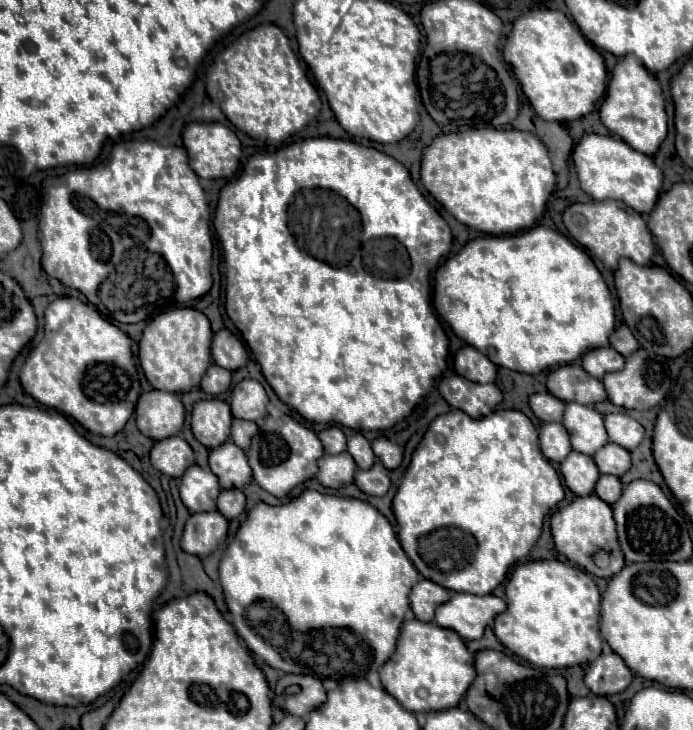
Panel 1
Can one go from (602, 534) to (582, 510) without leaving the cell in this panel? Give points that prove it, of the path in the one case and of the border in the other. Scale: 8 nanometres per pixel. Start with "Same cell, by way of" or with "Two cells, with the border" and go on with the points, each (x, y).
Same cell, by way of (590, 525)

